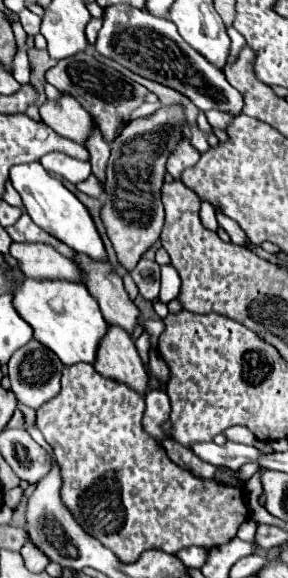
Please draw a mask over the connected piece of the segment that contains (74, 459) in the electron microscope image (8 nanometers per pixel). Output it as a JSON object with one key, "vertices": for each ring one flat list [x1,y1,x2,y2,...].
{"vertices":[[92,364,64,368,60,386,60,392,36,410,38,430,52,446,54,458,62,468,64,486,60,494,64,504,72,510,80,526,112,550,120,562,136,562,144,550,162,550,166,554,176,554,188,546,210,550,236,538,240,524,248,520,246,492,236,486,220,484,214,478,198,478,174,464,166,456,162,442,142,428,142,394,122,382,100,376]]}

